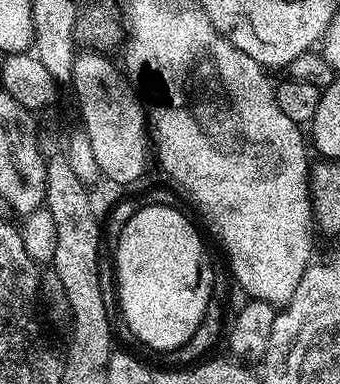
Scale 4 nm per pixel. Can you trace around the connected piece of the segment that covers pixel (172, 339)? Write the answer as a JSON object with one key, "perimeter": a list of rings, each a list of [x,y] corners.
{"perimeter":[[[147,205],[125,223],[117,238],[119,266],[115,271],[119,274],[119,309],[124,313],[123,321],[128,331],[151,349],[180,349],[197,331],[209,304],[207,284],[211,281],[211,273],[207,270],[207,249],[199,245],[198,231],[191,229],[190,223],[183,221],[182,215],[175,211],[175,205]]]}

